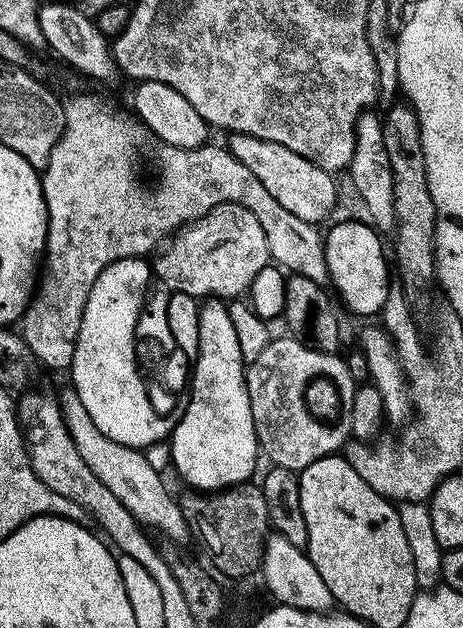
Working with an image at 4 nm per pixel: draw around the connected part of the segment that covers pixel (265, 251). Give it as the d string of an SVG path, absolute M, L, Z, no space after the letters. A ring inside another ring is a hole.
M222 204L209 210L209 214L195 223L180 228L166 241L165 247L155 258L153 276L164 288L181 290L196 298L239 298L242 297L239 296L242 292L244 295L250 289L253 278L257 278L257 274L261 274L261 270L271 260L271 251L265 238L265 230L261 230L261 222L257 222L257 218L253 218L253 214L245 210L245 206Z

